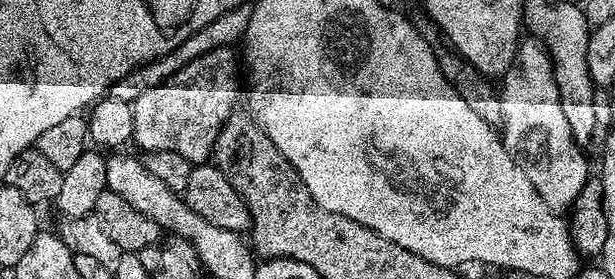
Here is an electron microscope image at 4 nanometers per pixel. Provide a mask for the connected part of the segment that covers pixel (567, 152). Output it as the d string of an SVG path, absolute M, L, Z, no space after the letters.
M529 38L517 46L516 68L503 76L504 88L498 91L504 118L502 138L504 146L524 168L526 177L530 177L530 185L538 189L538 197L542 197L552 211L564 213L572 207L590 178L588 159L571 135L570 124L562 113L548 49L539 38Z

